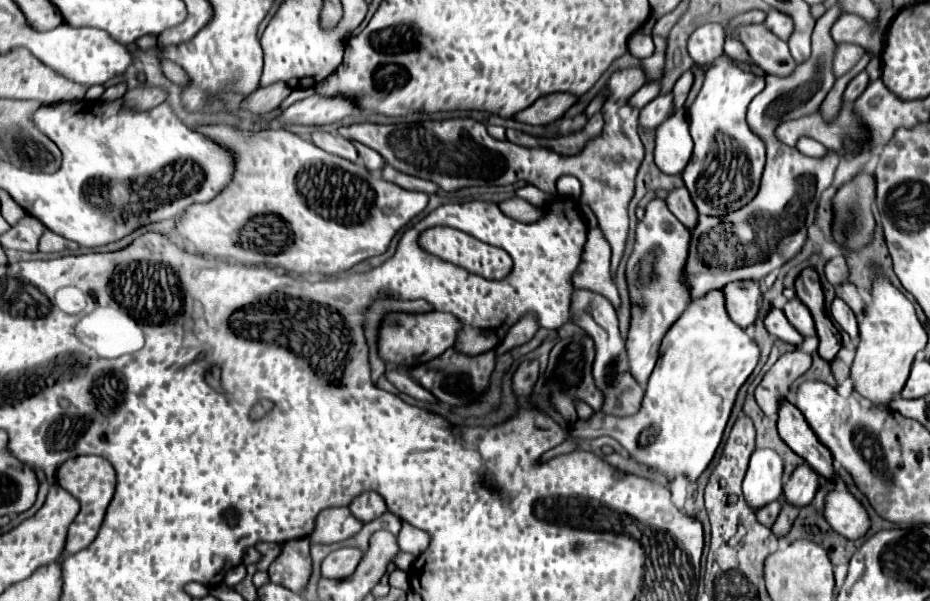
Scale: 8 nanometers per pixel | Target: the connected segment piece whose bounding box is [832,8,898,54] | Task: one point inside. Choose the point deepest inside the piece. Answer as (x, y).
(849, 28)

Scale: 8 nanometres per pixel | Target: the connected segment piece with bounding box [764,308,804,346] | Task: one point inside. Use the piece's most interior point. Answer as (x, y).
(776, 323)

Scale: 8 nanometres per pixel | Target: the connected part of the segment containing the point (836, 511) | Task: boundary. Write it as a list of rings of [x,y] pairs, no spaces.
[[[832,488],[824,496],[822,514],[832,530],[840,532],[842,536],[856,540],[866,534],[870,528],[870,518],[866,508],[848,492],[840,488]]]

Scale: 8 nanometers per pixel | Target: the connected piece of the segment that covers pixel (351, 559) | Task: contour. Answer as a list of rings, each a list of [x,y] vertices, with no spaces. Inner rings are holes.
[[[338,548],[324,558],[322,576],[346,578],[356,570],[356,566],[360,564],[362,558],[364,558],[364,552],[360,548]]]

